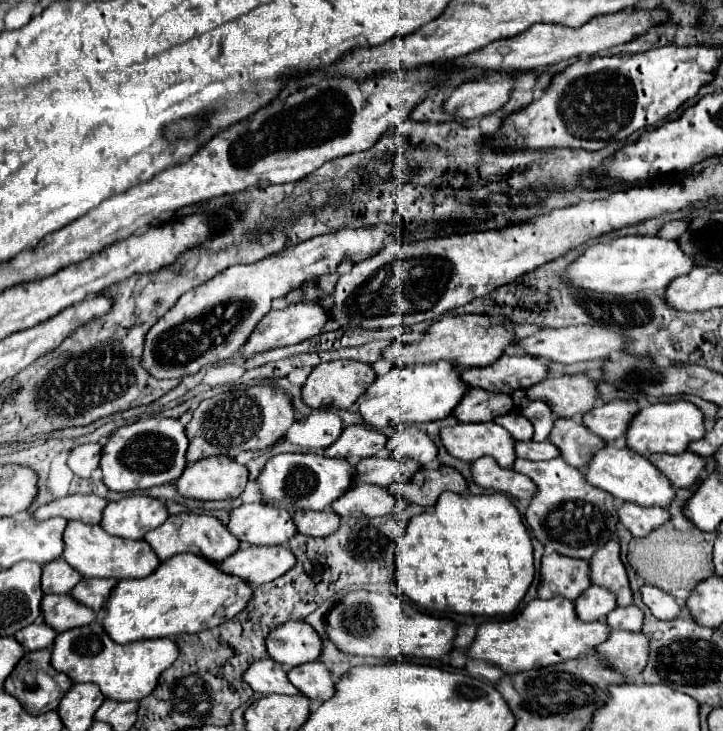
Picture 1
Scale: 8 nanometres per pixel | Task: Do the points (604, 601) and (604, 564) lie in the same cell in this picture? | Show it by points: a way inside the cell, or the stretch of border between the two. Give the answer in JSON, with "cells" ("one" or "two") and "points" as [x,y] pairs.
{"cells":"two","points":[[591,584],[597,585],[601,588],[606,588],[609,592],[615,593],[615,600],[617,600],[617,606]]}

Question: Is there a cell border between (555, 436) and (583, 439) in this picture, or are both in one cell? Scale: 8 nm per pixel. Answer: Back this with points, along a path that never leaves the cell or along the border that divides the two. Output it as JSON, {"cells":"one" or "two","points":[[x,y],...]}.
{"cells":"one","points":[[569,425]]}

